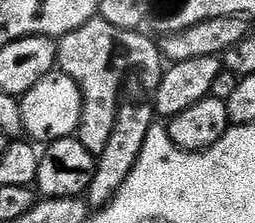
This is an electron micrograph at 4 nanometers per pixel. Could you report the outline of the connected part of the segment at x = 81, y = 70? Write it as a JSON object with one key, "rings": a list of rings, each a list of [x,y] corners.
{"rings":[[[96,18],[87,20],[79,28],[58,37],[58,67],[69,78],[73,78],[73,82],[77,82],[83,95],[83,113],[77,135],[85,150],[92,154],[103,152],[105,142],[109,142],[109,134],[115,125],[115,116],[121,107],[119,91],[123,88],[123,79],[130,72],[136,72],[151,82],[160,78],[161,57],[156,41],[139,35],[143,34],[109,26],[109,22]]]}

